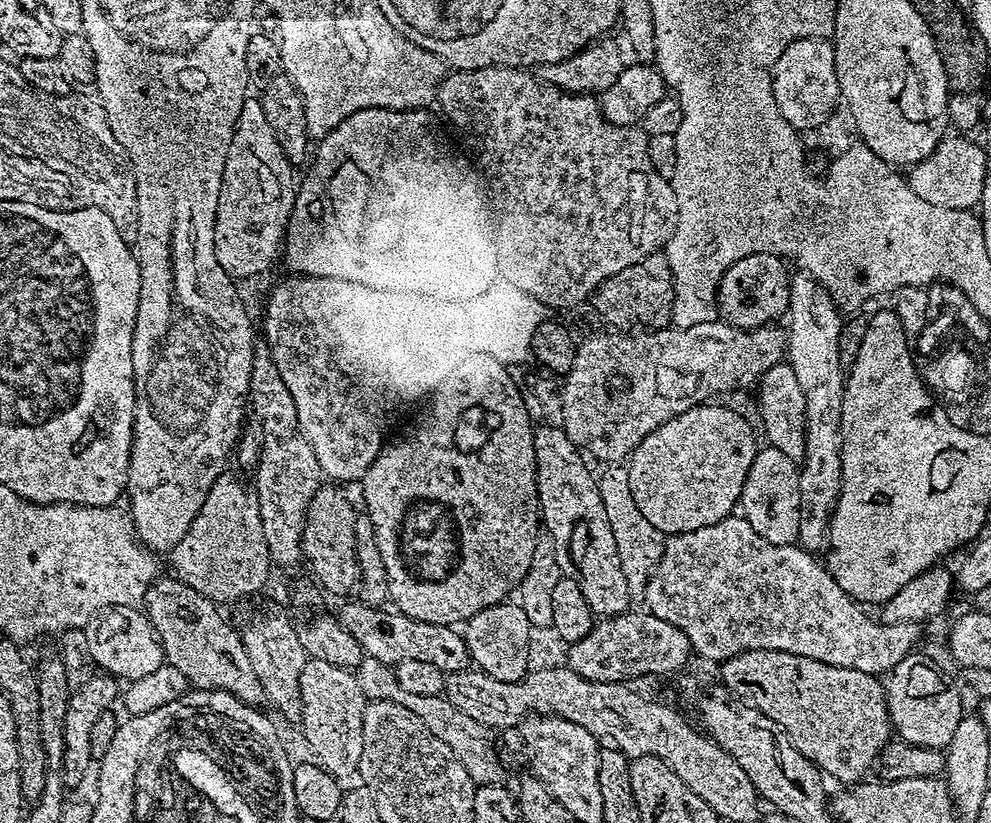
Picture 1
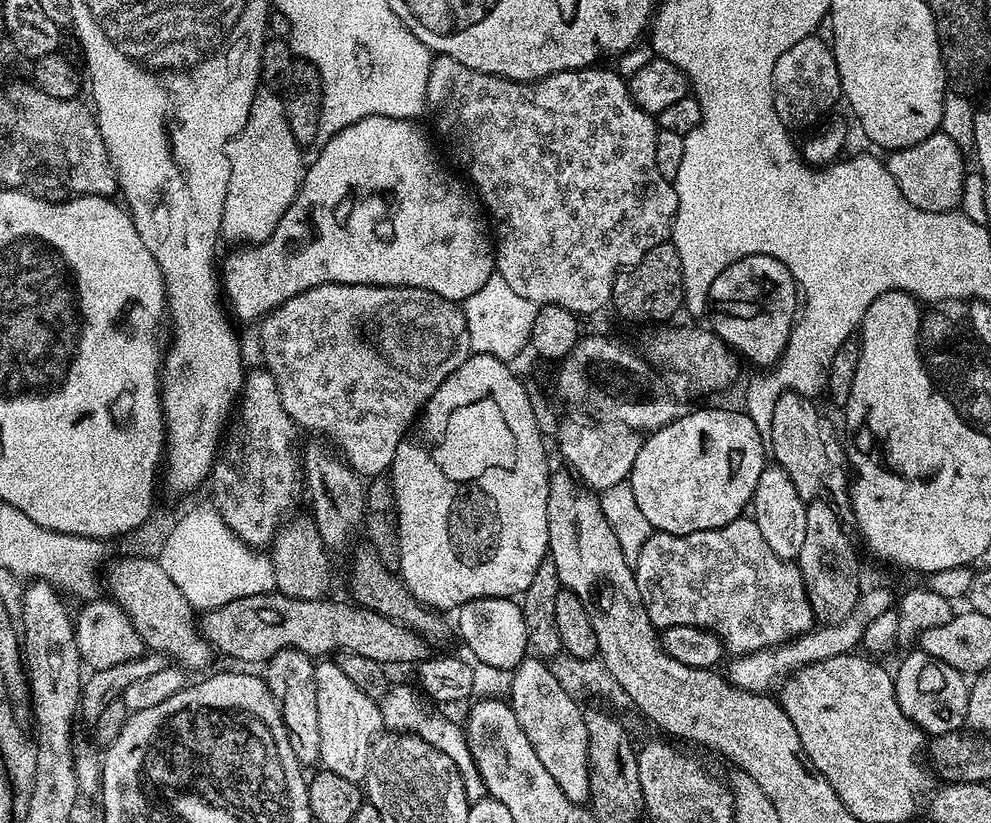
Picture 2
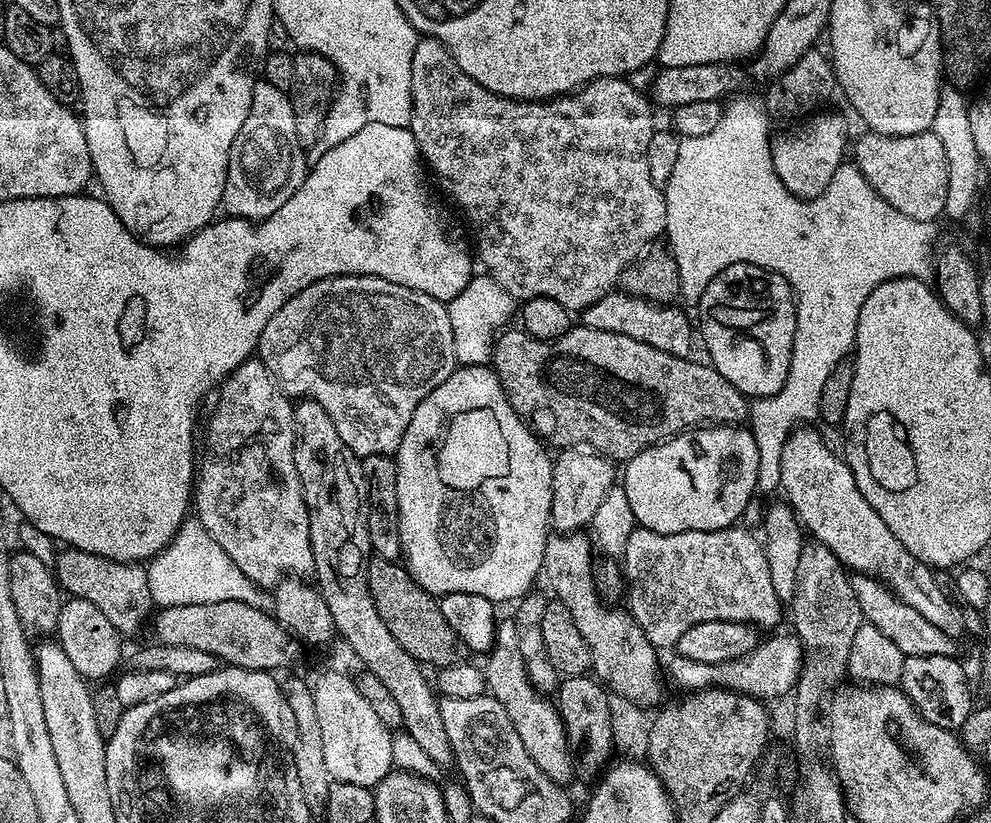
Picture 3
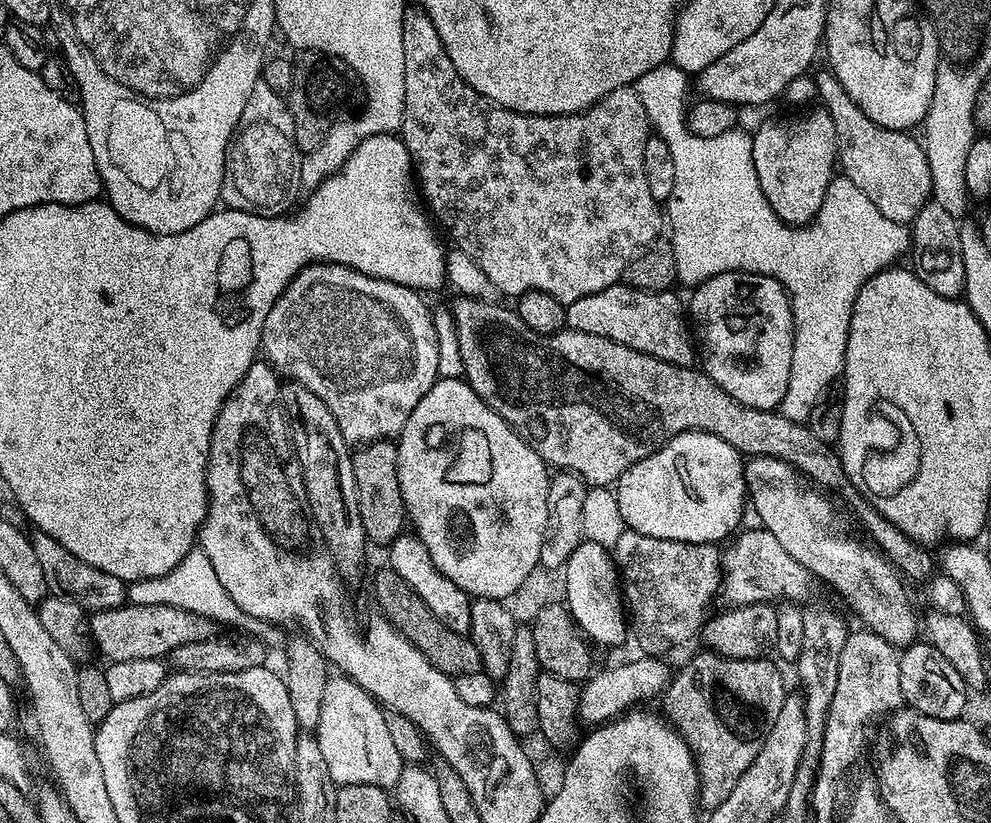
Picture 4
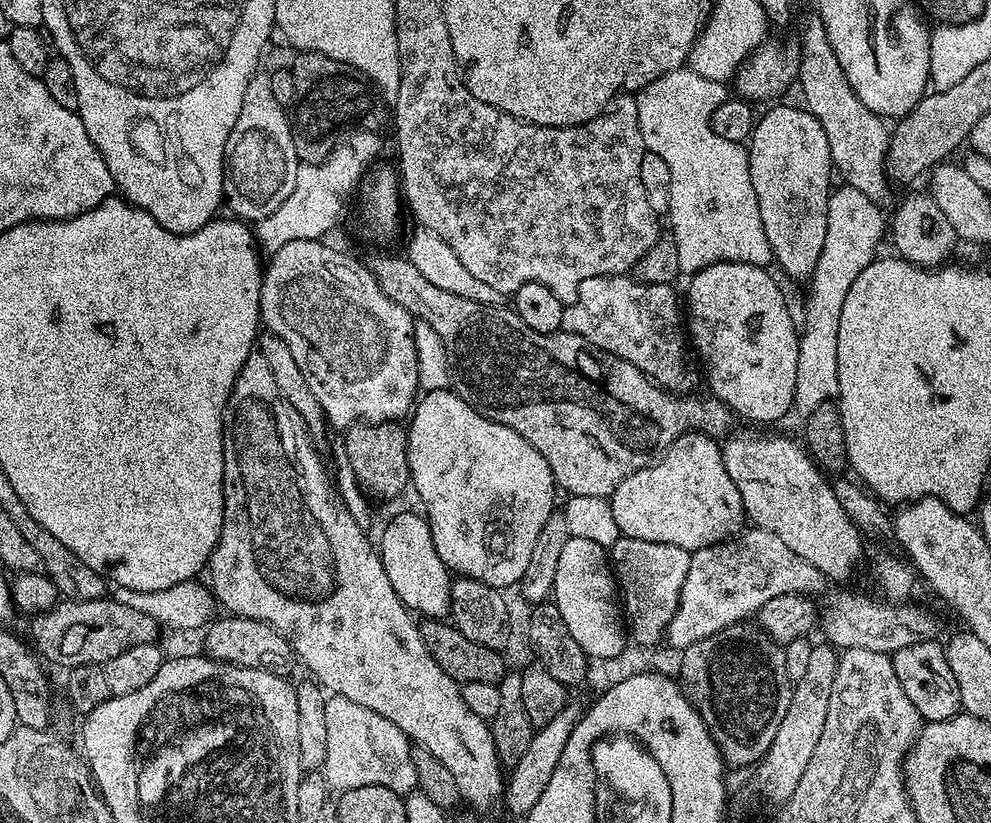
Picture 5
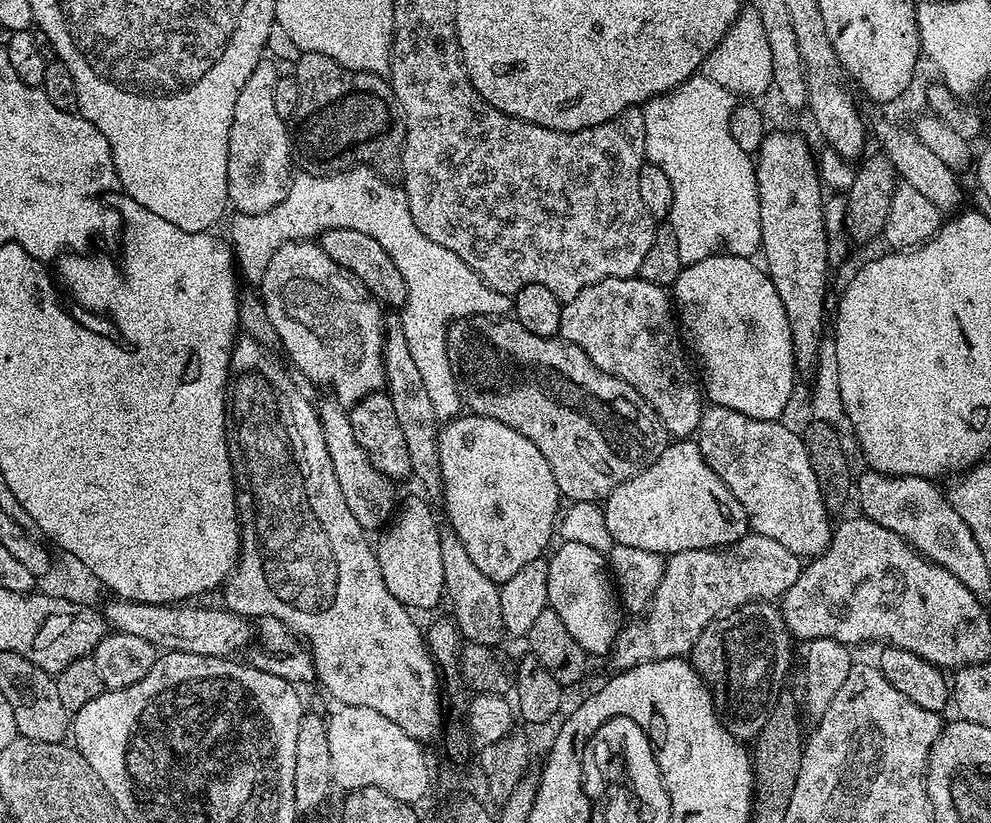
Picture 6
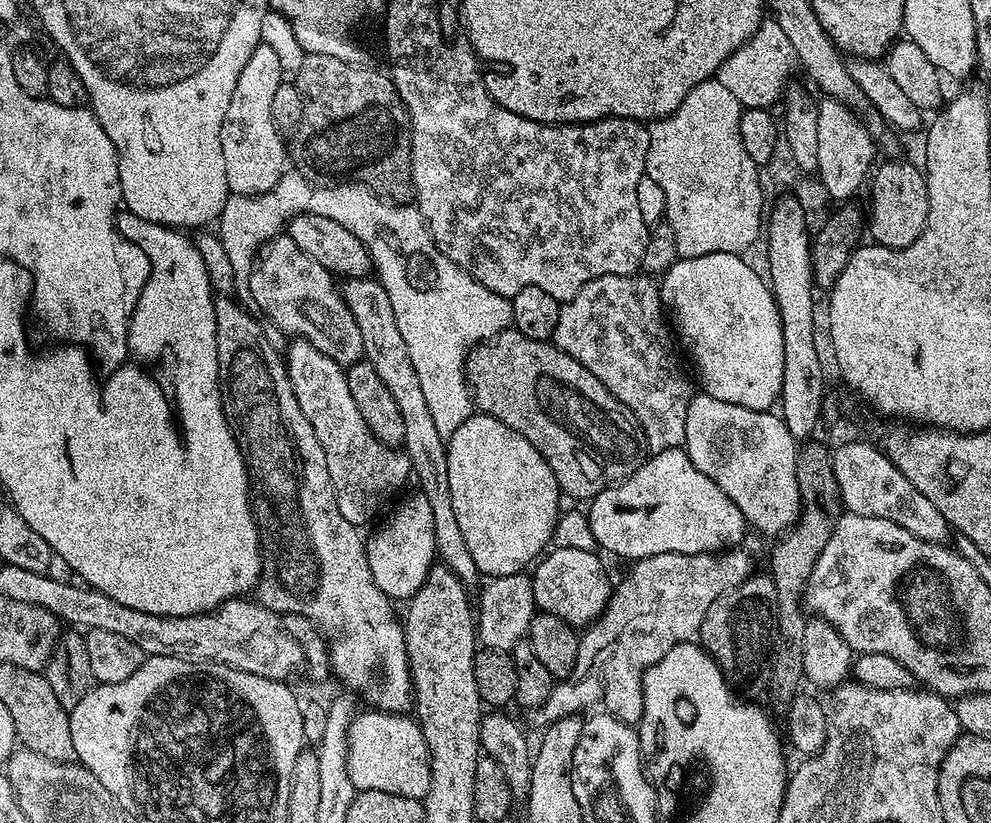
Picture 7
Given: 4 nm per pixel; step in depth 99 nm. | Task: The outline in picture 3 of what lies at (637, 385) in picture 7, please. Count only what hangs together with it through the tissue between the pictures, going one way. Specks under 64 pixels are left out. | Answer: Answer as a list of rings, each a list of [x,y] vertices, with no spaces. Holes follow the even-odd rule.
[[[613,290],[584,309],[582,324],[590,330],[610,330],[614,334],[626,334],[626,338],[634,338],[634,342],[646,342],[646,346],[654,346],[654,350],[666,350],[666,354],[688,358],[693,355],[694,324],[693,321],[692,324],[688,321],[683,310],[685,311],[680,306],[655,304],[623,290]]]

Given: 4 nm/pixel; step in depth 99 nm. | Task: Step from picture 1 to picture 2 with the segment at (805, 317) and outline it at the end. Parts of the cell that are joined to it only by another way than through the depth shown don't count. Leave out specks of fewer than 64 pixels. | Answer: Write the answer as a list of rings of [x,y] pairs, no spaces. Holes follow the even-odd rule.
[[[816,498],[807,505],[806,535],[804,535],[798,567],[804,579],[804,589],[812,607],[812,615],[824,624],[838,624],[854,610],[862,585],[860,572],[856,569],[856,554],[843,530],[840,516],[827,499]]]

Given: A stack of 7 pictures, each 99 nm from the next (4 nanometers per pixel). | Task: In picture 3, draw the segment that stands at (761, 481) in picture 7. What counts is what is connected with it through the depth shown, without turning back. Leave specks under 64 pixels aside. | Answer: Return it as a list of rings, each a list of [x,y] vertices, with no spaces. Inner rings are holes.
[[[856,574],[852,576],[852,585],[854,594],[858,598],[861,617],[867,623],[878,626],[878,630],[882,630],[882,634],[886,634],[886,638],[890,638],[894,646],[898,646],[898,650],[902,650],[906,658],[910,656],[955,657],[957,655],[957,637],[947,636],[945,632],[938,630],[938,626],[922,618],[922,614],[918,614],[914,606],[902,602],[883,581],[873,576]]]

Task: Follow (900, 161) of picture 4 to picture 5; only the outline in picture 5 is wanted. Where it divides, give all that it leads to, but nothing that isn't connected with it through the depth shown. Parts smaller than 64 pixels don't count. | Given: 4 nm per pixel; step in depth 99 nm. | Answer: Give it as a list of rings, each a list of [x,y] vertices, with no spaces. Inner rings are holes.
[[[815,11],[808,12],[800,20],[800,74],[798,89],[804,95],[803,107],[822,122],[822,130],[826,130],[826,142],[830,142],[830,158],[832,167],[845,180],[845,185],[854,190],[862,190],[866,198],[876,204],[887,205],[888,184],[890,177],[886,171],[888,158],[888,137],[890,128],[881,117],[875,116],[862,102],[858,102],[858,94],[846,82],[846,74],[842,74],[842,66],[834,55],[834,46],[830,46],[830,38],[826,38],[826,26],[822,26],[822,18]]]

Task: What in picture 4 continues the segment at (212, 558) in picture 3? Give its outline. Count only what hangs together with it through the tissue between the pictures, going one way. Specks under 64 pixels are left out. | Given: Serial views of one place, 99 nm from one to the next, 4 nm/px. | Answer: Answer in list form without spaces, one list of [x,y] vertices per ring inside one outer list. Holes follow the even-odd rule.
[[[193,547],[191,552],[174,566],[165,576],[153,580],[137,580],[127,585],[127,599],[134,604],[146,606],[174,606],[178,610],[190,610],[206,619],[224,624],[249,623],[250,618],[240,609],[238,602],[226,594],[222,582],[218,582],[218,574],[214,574],[214,566],[203,548]]]

